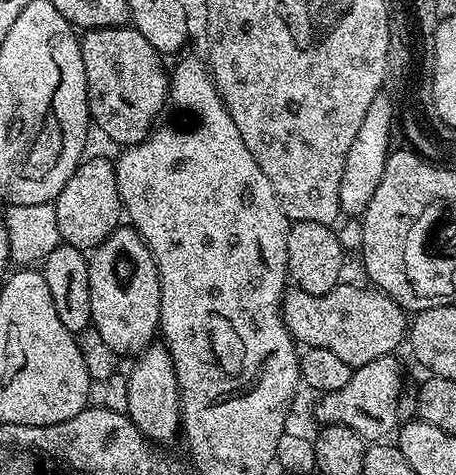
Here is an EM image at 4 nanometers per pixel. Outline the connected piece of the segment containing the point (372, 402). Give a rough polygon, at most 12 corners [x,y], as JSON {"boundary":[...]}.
{"boundary":[[394,355],[354,369],[322,393],[320,425],[386,441],[399,424]]}

